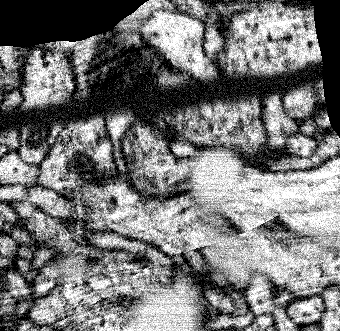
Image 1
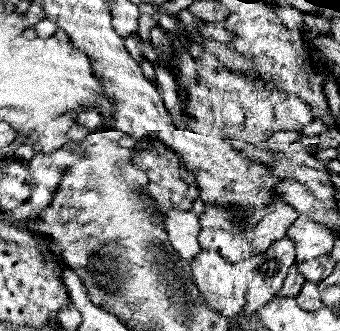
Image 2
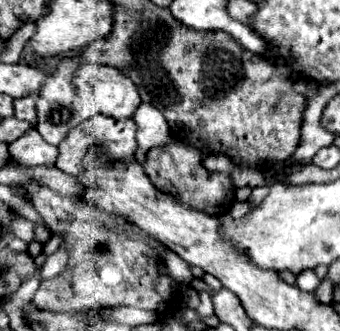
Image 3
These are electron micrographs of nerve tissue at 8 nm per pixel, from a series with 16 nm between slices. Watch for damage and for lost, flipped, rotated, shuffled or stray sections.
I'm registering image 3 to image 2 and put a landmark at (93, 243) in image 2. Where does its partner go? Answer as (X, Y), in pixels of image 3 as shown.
(245, 86)

